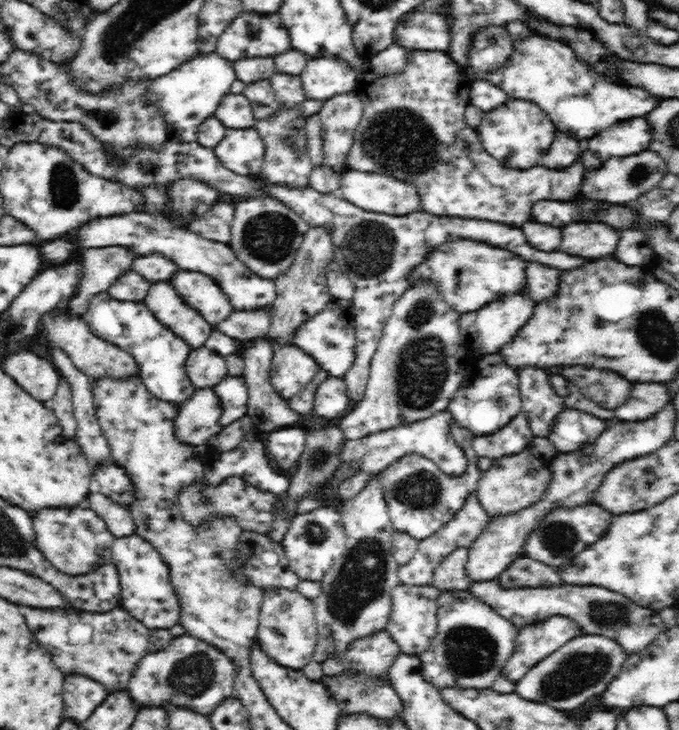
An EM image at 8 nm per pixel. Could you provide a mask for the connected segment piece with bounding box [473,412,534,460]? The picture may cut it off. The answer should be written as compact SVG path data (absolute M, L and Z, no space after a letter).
M523 412L496 433L473 438L473 449L479 457L492 460L503 456L518 454L530 447L534 438L530 424Z

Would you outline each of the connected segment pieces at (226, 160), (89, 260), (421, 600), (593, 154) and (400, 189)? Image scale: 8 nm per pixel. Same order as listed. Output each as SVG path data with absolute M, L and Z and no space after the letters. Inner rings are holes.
M228 128L224 138L213 148L218 160L240 176L260 176L265 146L258 129Z
M108 245L104 248L84 249L85 276L74 296L65 300L75 316L88 311L89 298L108 291L126 271L130 271L138 253L126 245Z
M398 584L392 590L391 612L387 632L396 641L402 653L419 655L424 652L437 633L437 599L441 594L435 586L408 586Z
M630 118L620 121L600 134L585 140L588 150L582 149L586 170L600 168L608 158L632 156L633 153L650 149L652 131L645 118Z
M346 169L341 173L340 190L338 193L344 200L351 202L354 206L364 210L386 213L392 216L404 216L411 212L421 210L422 197L414 186L394 180L392 176L374 174L374 172L360 172L359 169Z

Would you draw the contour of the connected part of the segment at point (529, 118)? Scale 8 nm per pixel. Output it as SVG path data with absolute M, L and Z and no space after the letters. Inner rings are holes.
M512 98L502 106L485 112L475 130L490 156L495 157L508 168L518 170L542 165L543 158L558 132L556 125L539 105L529 100Z

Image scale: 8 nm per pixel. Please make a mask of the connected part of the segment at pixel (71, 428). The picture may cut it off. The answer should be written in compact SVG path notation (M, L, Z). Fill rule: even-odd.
M62 378L57 386L56 394L47 401L43 401L48 408L55 412L59 426L65 437L73 438L76 435L77 421L73 413L73 402L70 383Z

